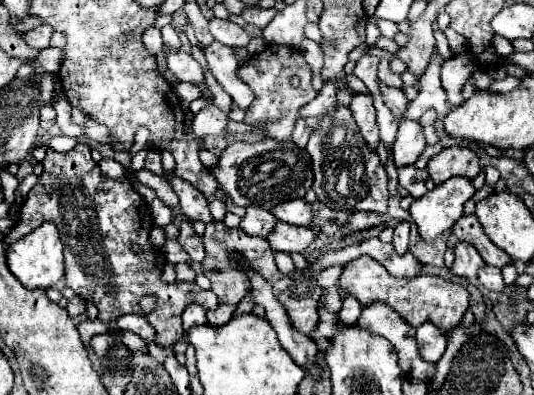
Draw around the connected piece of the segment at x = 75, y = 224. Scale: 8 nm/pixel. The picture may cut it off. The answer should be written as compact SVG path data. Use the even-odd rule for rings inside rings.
M79 142L71 152L47 152L39 182L29 190L19 210L19 238L35 230L45 220L65 228L65 280L67 286L83 300L91 298L99 308L99 320L109 322L123 314L145 316L155 330L155 344L169 348L183 338L181 314L187 304L201 304L207 310L217 308L217 296L199 288L195 282L161 282L165 256L149 246L149 230L153 228L147 202L137 194L129 180L111 180L99 172L87 144ZM141 244L143 252L133 254L131 246ZM153 294L157 308L143 314L139 298Z

